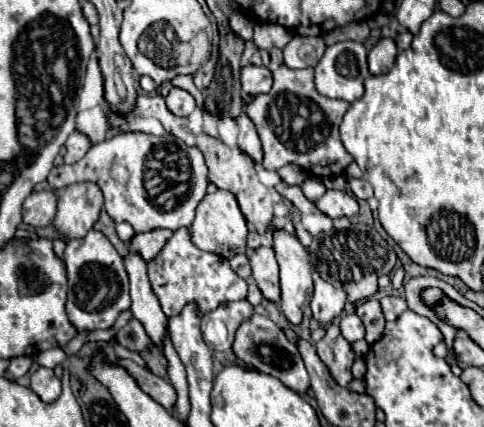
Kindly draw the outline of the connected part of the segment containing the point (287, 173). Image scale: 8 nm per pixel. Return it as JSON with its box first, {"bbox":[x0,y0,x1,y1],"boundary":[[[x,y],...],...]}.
{"bbox":[278,165,304,185],"boundary":[[[284,165],[278,169],[278,175],[288,185],[302,185],[304,183],[304,171],[298,165]]]}

